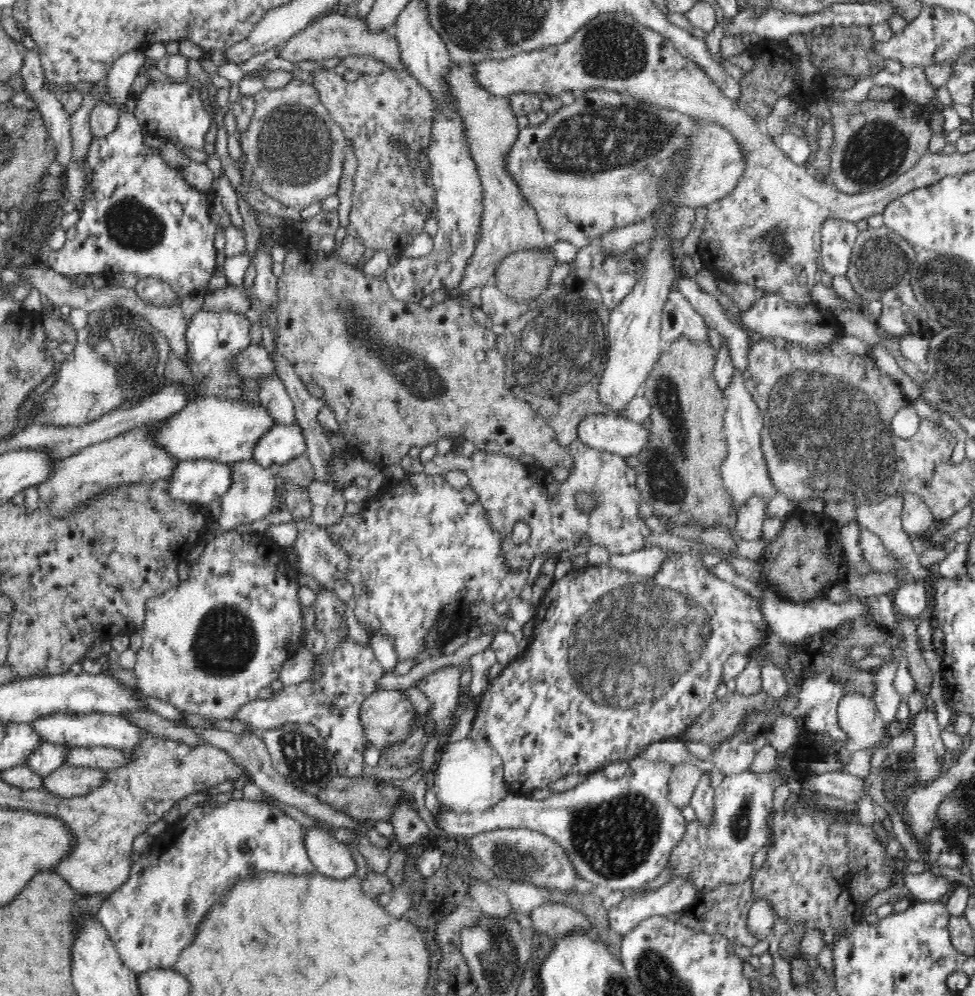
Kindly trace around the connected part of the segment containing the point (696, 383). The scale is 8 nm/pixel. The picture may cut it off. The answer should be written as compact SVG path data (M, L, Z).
M680 336L668 353L658 359L641 391L650 402L652 424L648 428L649 441L637 454L639 464L634 469L642 500L654 508L655 514L666 517L666 521L674 525L702 525L704 529L724 525L726 530L730 529L730 537L738 542L740 538L735 530L737 511L733 508L733 499L725 491L721 475L721 464L727 455L727 440L723 431L726 406L713 373L715 355L709 341L693 342L686 336Z

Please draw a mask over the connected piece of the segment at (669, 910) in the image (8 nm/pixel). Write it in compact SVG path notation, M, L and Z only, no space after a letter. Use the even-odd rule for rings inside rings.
M682 875L669 880L662 888L636 898L624 898L608 910L609 925L614 932L624 936L639 922L654 915L678 913L689 906L695 906L696 888Z

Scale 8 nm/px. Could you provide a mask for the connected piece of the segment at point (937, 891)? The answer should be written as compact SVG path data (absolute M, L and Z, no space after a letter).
M930 870L918 874L906 872L901 877L902 884L914 895L915 902L938 902L950 890L954 890L957 885L956 882L953 885L948 878L934 875Z

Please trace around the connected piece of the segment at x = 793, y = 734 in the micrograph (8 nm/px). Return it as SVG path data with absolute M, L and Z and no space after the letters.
M784 714L774 722L771 726L764 727L764 734L767 738L767 744L774 747L778 754L778 760L782 758L782 754L791 748L796 747L796 742L801 738L802 734L797 728L796 720Z

